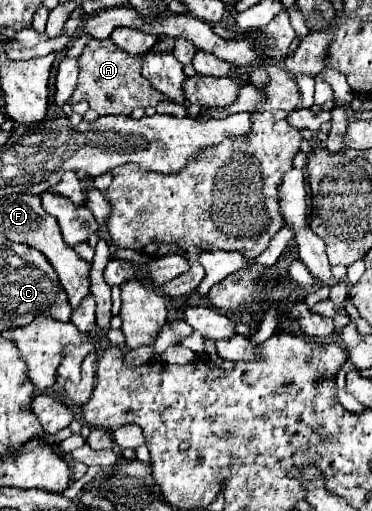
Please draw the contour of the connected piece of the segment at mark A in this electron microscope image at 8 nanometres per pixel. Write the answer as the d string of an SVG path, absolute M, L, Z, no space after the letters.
M110 38L90 40L90 44L80 54L78 86L68 102L76 104L84 100L100 116L118 116L118 114L130 116L134 108L148 108L168 100L164 94L158 94L146 78L142 78L140 64L142 64L142 56L130 56L130 54L126 56L122 50L114 46L114 42L110 42Z

